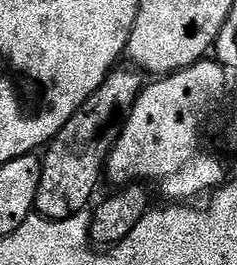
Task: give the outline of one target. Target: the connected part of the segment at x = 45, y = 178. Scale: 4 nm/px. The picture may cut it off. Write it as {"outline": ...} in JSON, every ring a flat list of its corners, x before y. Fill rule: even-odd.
{"outline":[[130,65,115,67,100,89,76,109,72,121,68,121,68,125,50,140,41,156,42,172,33,208,43,219,67,219,91,206,90,198,98,182,103,182,110,150,121,135,122,126,132,113,143,86,143,72]]}

